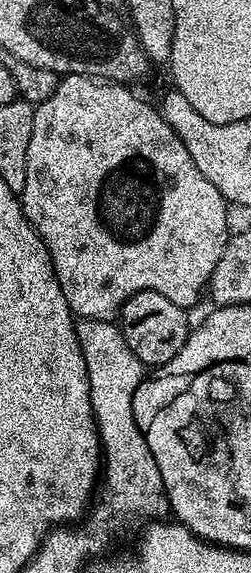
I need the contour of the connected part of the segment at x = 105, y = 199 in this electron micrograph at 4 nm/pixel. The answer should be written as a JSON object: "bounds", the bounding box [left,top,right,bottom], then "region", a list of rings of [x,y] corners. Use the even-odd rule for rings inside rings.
{"bounds":[18,76,229,321],"region":[[[64,76],[58,90],[54,90],[54,94],[46,98],[46,102],[35,105],[34,130],[30,130],[30,150],[26,150],[26,186],[18,194],[20,207],[24,210],[25,221],[31,224],[32,231],[39,234],[48,248],[58,286],[62,286],[62,294],[70,306],[73,317],[81,320],[115,321],[126,301],[142,290],[154,290],[170,298],[174,306],[192,310],[199,302],[200,295],[205,295],[208,280],[214,274],[214,268],[218,266],[218,258],[222,258],[222,250],[228,245],[229,202],[195,166],[186,146],[167,124],[159,107],[152,105],[151,108],[142,97],[135,96],[132,90],[125,85],[90,76]]]}

